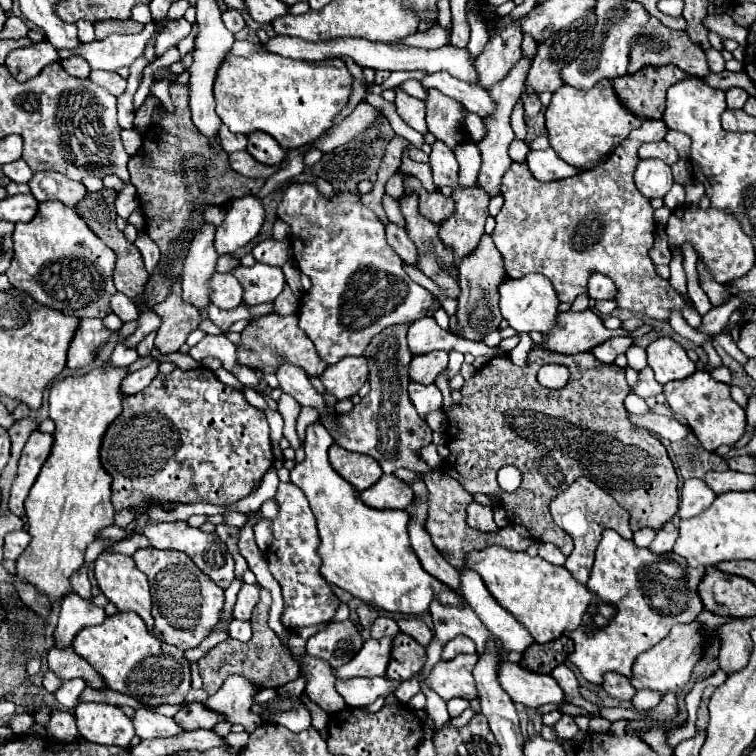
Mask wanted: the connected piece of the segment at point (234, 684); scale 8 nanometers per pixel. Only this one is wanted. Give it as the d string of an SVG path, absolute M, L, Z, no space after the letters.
M232 676L214 696L208 696L204 706L212 712L222 714L226 722L244 726L244 730L250 734L256 726L262 724L260 716L250 710L256 692L258 688L252 686L246 678Z

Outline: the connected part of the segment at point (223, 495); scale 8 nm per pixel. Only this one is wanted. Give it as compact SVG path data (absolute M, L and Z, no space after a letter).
M176 368L170 374L156 374L148 388L124 398L122 414L104 434L100 462L112 476L112 506L120 512L138 508L144 500L176 504L210 502L216 506L234 504L254 490L254 482L272 466L274 454L266 414L250 406L242 392L222 384L208 368Z

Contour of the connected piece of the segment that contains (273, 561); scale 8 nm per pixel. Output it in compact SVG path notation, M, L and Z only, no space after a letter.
M288 482L278 486L274 502L278 504L278 514L270 520L270 530L274 540L266 550L266 560L272 576L278 580L282 588L282 596L284 596L282 624L288 630L296 630L304 626L330 622L338 610L340 600L332 592L330 584L324 582L324 578L320 578L318 572L320 558L316 554L316 546L320 544L320 538L316 530L316 518L308 506L308 500L304 498L300 488Z

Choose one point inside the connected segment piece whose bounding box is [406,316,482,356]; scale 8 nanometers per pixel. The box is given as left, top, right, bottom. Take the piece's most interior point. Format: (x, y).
(424, 336)

